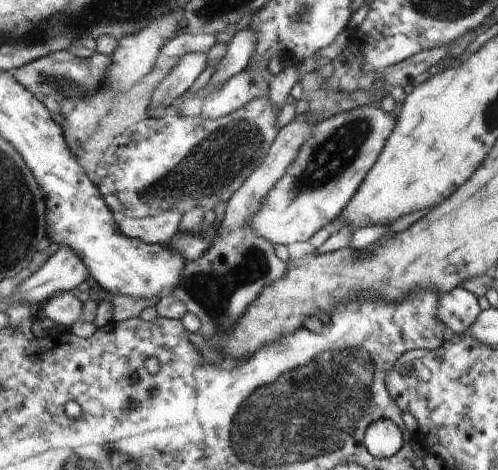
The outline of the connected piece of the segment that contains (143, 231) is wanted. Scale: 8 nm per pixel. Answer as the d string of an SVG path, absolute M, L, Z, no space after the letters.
M171 209L154 217L118 216L118 219L124 236L142 240L145 244L166 245L179 232L182 217L180 211Z

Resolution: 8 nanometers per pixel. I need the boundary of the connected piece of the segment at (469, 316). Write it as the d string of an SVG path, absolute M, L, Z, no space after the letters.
M460 286L438 296L437 320L440 320L445 328L450 328L453 334L468 331L480 312L476 296Z

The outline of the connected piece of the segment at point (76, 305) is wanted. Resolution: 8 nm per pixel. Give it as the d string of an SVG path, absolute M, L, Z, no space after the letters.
M71 291L60 292L46 302L41 317L52 319L59 328L70 329L83 318L83 304Z

